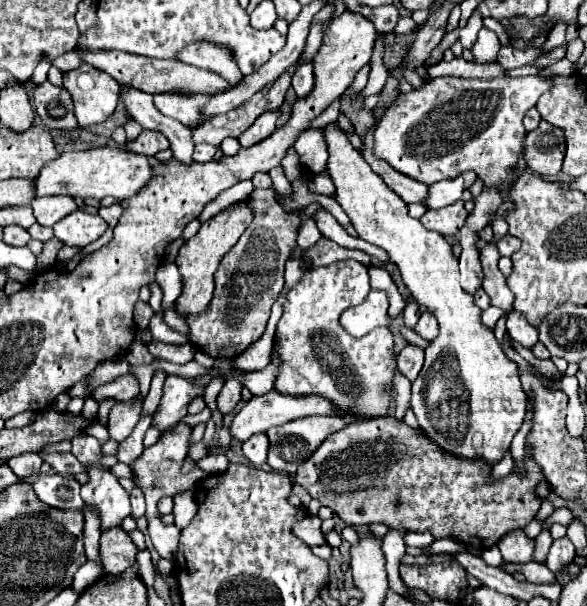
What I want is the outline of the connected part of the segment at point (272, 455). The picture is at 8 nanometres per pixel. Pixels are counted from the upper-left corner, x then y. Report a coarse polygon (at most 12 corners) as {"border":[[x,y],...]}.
{"border":[[305,416],[267,432],[267,464],[295,474],[339,416]]}

